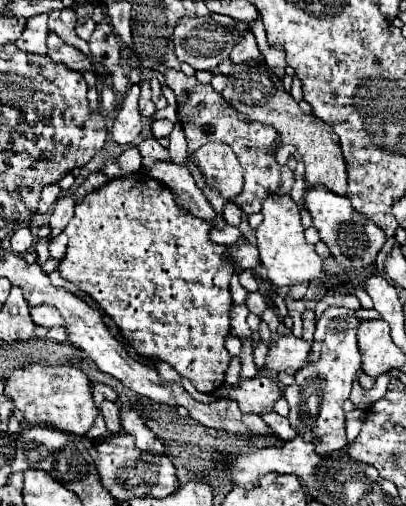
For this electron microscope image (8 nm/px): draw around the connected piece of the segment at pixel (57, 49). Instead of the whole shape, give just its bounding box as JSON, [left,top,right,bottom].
[47,33,91,71]

